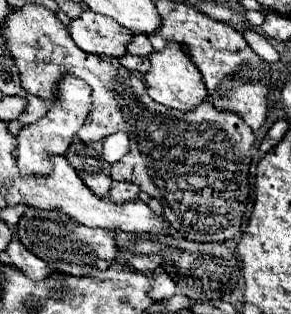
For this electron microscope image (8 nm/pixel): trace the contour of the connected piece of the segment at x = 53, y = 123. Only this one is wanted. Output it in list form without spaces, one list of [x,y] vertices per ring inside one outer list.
[[[65,77],[59,83],[59,95],[51,101],[49,113],[35,121],[29,127],[23,127],[21,135],[17,137],[17,165],[21,175],[51,175],[53,167],[49,157],[51,155],[65,155],[69,145],[73,143],[79,127],[85,123],[91,111],[91,87],[77,77]]]

